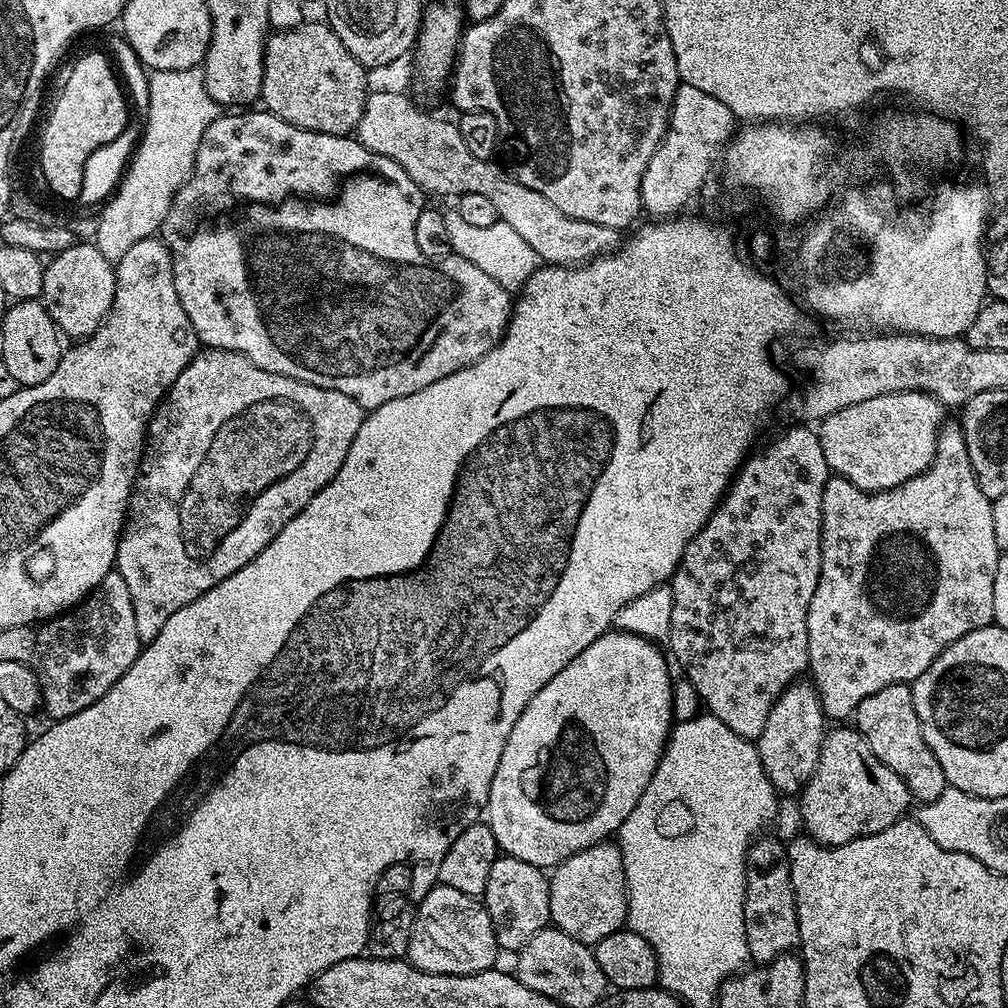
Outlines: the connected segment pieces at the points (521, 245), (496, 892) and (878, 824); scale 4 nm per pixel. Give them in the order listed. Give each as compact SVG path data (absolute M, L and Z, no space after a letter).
M455 210L444 212L446 230L450 233L450 246L453 253L462 257L466 262L474 262L478 270L486 270L494 282L498 282L503 288L519 290L534 274L536 269L541 267L542 261L538 254L510 226L496 223L494 226L469 226L462 219L462 214Z
M507 854L497 855L494 866L490 866L490 878L486 878L482 903L496 927L496 943L503 951L505 948L511 954L519 953L538 930L549 927L552 915L548 881L545 869Z
M848 726L833 727L836 729L833 732L831 729L825 735L818 766L798 796L800 820L805 828L803 831L821 846L839 846L856 840L860 836L878 834L901 819L907 813L904 811L907 810L908 803L913 803L914 800L912 793L908 791L906 782L902 782L902 778L898 778L898 774L894 774L890 766L886 766L876 757L874 750L870 750L870 746L864 741L859 731L852 726L844 727Z

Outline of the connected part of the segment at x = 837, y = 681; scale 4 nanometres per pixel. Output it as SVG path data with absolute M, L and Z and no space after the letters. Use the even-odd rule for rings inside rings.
M946 422L940 427L940 437L936 443L936 453L932 464L925 472L910 478L904 484L885 492L868 492L859 489L847 478L829 475L822 494L822 570L818 578L818 590L814 590L814 598L810 598L808 607L808 666L811 683L820 693L820 701L824 707L824 715L829 721L844 722L855 713L862 698L870 698L870 694L878 694L891 684L911 685L921 676L958 638L970 634L979 628L985 628L994 621L994 574L998 574L998 562L1002 550L998 546L998 538L994 536L994 514L992 501L982 494L976 481L974 470L970 466L970 454L966 450L966 438L963 427L959 423Z

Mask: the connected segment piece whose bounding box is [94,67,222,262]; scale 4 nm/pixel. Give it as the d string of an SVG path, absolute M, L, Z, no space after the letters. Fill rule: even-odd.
M199 67L186 70L166 70L152 72L148 80L148 125L143 125L142 135L135 147L134 155L127 165L119 187L107 198L99 209L100 221L96 224L94 243L107 260L117 261L134 246L134 242L142 242L142 238L156 236L164 215L173 209L178 193L192 175L192 167L196 165L196 151L202 142L202 134L206 134L206 126L221 115L222 108L210 98L206 90L204 73Z

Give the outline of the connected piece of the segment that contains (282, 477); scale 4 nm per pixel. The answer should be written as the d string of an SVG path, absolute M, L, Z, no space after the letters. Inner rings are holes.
M204 348L197 351L195 358L174 378L174 382L164 393L152 420L148 424L148 434L144 445L144 455L140 458L140 468L136 472L136 481L132 484L132 496L128 500L128 515L124 528L120 532L120 541L116 551L115 571L126 578L126 590L130 590L130 602L134 602L134 623L138 625L138 638L141 645L149 644L166 626L166 618L170 614L182 610L190 602L194 602L206 590L216 588L218 582L230 578L242 566L249 564L266 546L322 490L332 481L334 474L346 462L346 454L350 454L350 446L362 426L366 409L358 406L354 398L346 398L346 394L338 394L338 390L326 390L322 386L307 384L282 374L274 374L270 370L262 370L262 366L254 366L250 358L241 352L231 352L221 348Z

